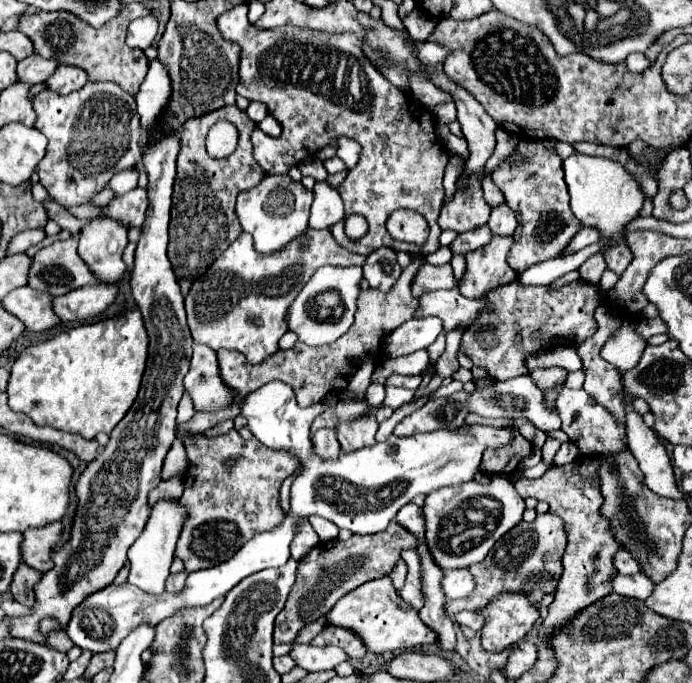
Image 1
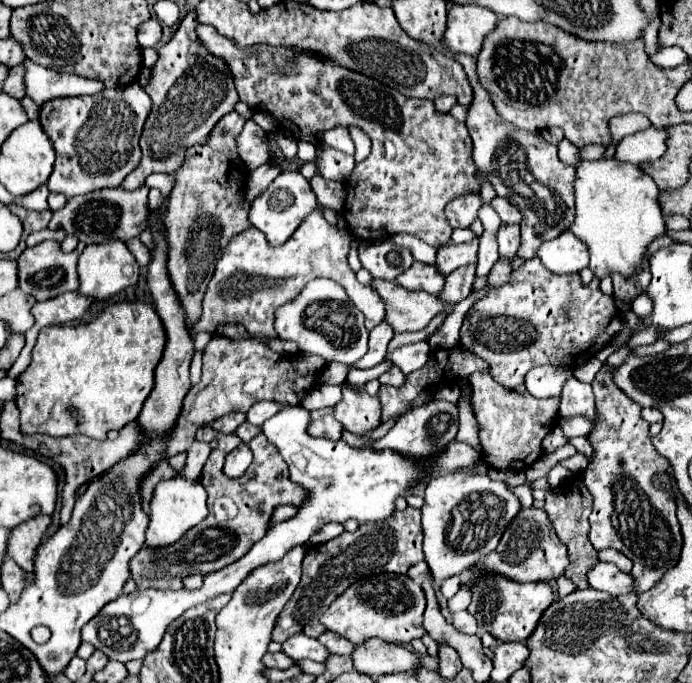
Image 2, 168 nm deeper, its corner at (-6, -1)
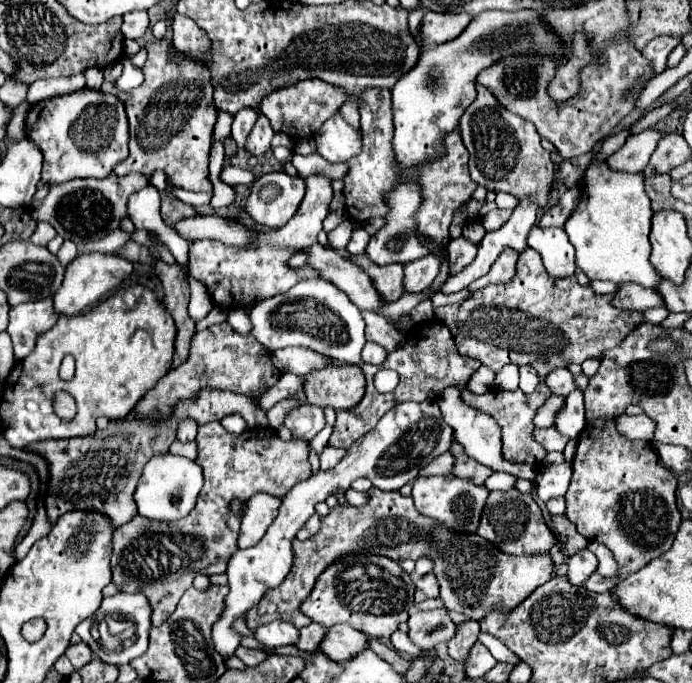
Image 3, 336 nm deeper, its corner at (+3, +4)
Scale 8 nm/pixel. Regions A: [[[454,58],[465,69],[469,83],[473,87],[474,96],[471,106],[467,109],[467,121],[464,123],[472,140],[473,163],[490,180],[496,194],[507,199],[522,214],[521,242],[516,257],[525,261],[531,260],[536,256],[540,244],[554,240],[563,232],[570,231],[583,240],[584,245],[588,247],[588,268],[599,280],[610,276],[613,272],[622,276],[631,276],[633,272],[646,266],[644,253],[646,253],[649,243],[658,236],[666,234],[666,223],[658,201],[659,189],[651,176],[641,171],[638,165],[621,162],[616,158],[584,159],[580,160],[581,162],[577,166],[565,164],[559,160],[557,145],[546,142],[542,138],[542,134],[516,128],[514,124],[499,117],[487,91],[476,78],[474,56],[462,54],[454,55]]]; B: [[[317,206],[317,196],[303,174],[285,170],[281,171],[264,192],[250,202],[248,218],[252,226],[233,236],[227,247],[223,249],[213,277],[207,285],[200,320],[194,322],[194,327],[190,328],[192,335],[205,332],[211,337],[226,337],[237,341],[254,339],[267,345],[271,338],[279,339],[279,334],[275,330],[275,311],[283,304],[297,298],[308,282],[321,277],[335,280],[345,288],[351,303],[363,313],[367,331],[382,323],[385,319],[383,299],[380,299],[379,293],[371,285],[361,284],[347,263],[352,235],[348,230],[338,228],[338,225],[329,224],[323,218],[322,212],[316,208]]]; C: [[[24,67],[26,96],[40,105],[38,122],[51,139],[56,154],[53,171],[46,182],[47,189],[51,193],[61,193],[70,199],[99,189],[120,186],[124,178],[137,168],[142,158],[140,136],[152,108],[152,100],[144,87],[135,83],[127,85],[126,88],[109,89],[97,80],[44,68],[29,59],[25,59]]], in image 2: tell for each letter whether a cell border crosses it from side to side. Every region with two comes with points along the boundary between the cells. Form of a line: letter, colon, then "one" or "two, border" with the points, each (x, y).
A: two, border (576, 166), (573, 181), (575, 214), (568, 228), (569, 230)
B: two, border (316, 208), (279, 245), (271, 245), (264, 238), (264, 235), (256, 227), (252, 226)
C: two, border (104, 88), (93, 94), (54, 97), (40, 105)

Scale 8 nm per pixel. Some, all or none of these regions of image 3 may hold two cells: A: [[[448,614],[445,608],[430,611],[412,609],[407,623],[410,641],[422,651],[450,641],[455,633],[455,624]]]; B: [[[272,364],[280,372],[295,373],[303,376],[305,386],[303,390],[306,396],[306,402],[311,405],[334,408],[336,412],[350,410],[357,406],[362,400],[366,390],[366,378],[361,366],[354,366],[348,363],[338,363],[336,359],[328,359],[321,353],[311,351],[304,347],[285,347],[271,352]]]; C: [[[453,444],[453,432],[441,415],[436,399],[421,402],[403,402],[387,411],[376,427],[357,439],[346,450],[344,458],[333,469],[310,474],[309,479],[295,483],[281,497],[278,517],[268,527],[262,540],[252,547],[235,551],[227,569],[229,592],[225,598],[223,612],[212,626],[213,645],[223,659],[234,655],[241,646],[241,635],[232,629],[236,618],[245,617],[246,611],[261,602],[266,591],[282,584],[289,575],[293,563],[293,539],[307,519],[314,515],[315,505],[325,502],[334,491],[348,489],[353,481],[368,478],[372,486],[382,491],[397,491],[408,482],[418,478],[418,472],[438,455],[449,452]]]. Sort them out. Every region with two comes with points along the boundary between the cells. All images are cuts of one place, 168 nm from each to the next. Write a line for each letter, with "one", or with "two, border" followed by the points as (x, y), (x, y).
A: one
B: two, border (337, 363), (331, 361), (322, 367), (310, 370), (303, 376)
C: one

